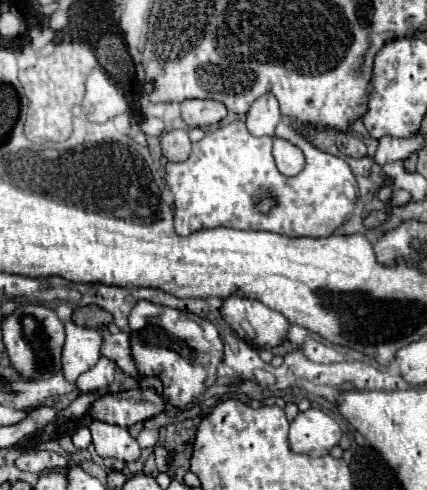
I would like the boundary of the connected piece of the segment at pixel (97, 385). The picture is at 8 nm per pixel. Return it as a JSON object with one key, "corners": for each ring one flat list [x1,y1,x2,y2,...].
{"corners":[[99,358,99,362,91,370,83,372,77,378,75,386,79,392,97,392,107,388,113,382,113,378,115,378,115,364,107,358]]}

